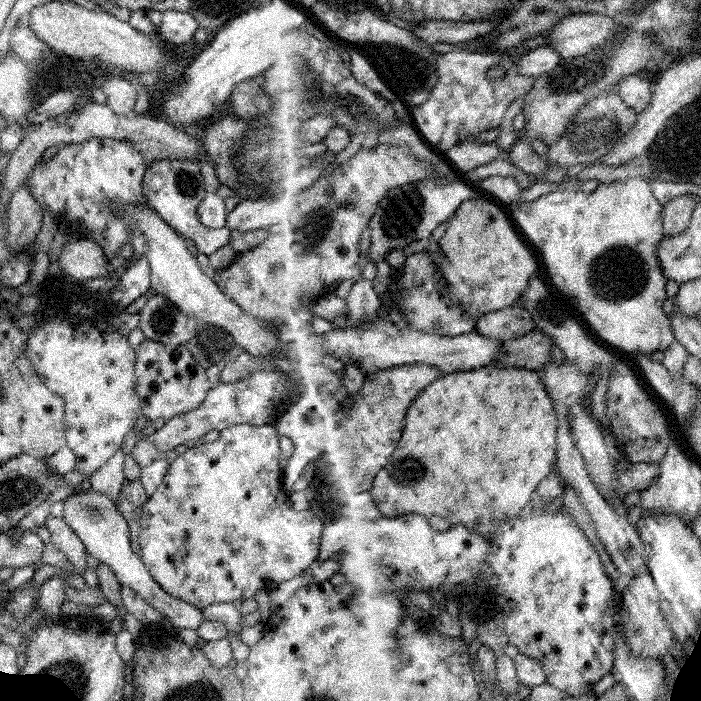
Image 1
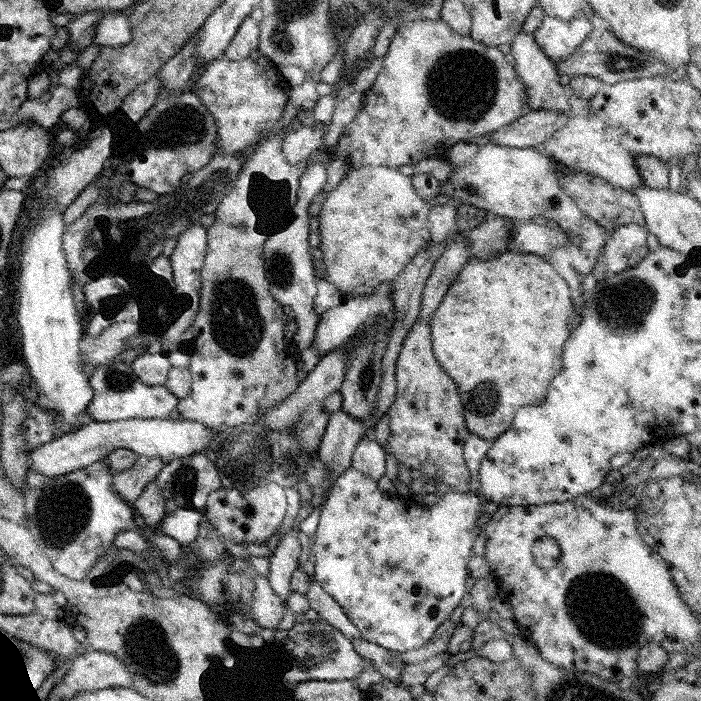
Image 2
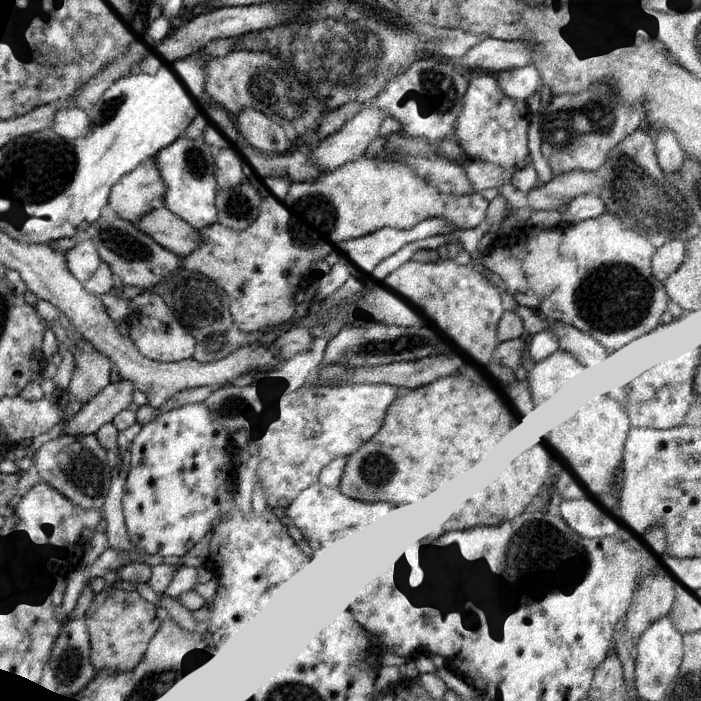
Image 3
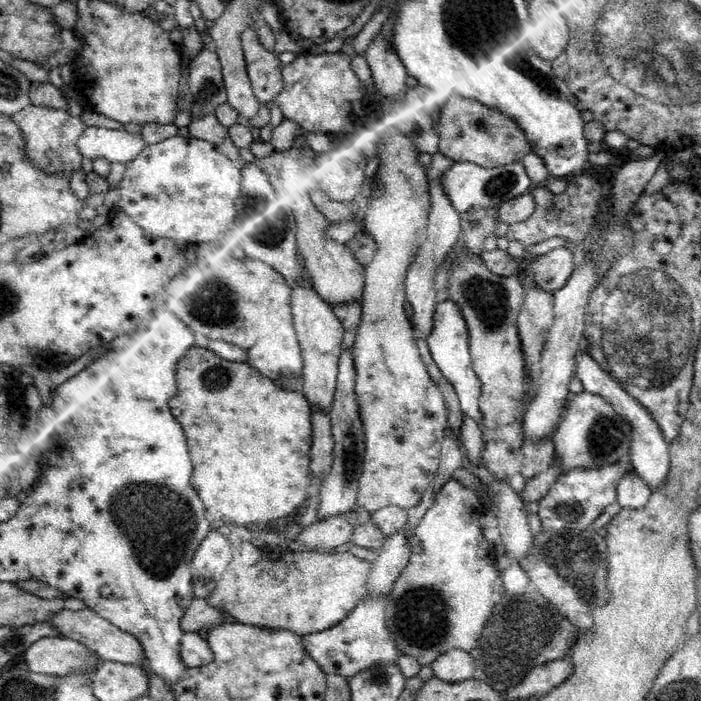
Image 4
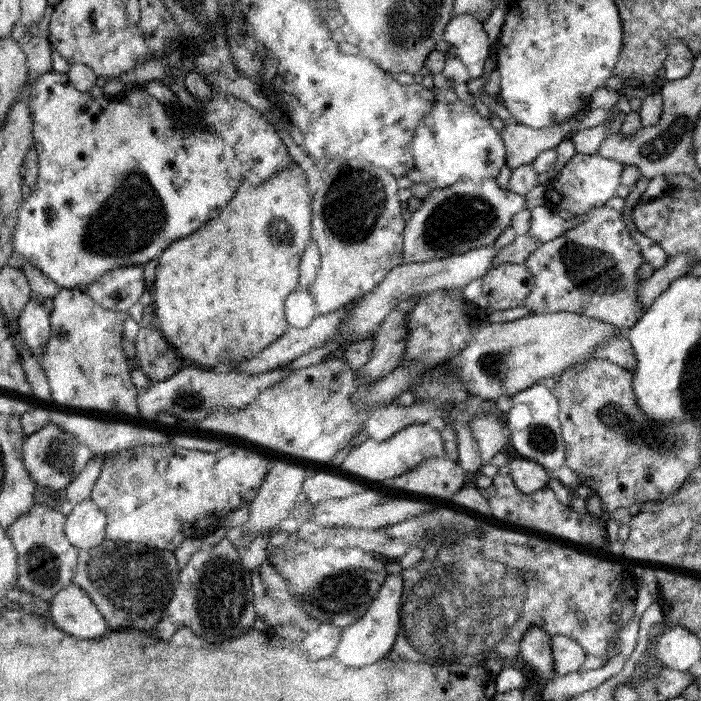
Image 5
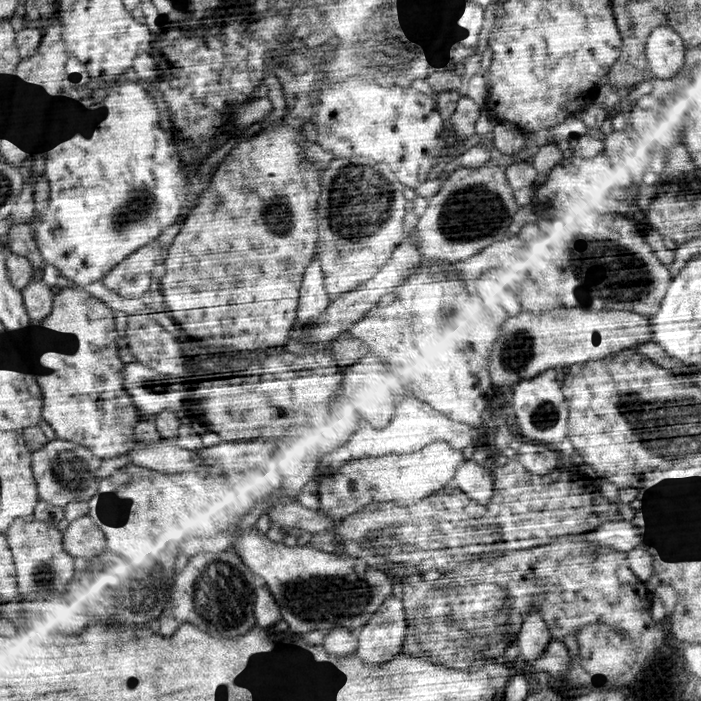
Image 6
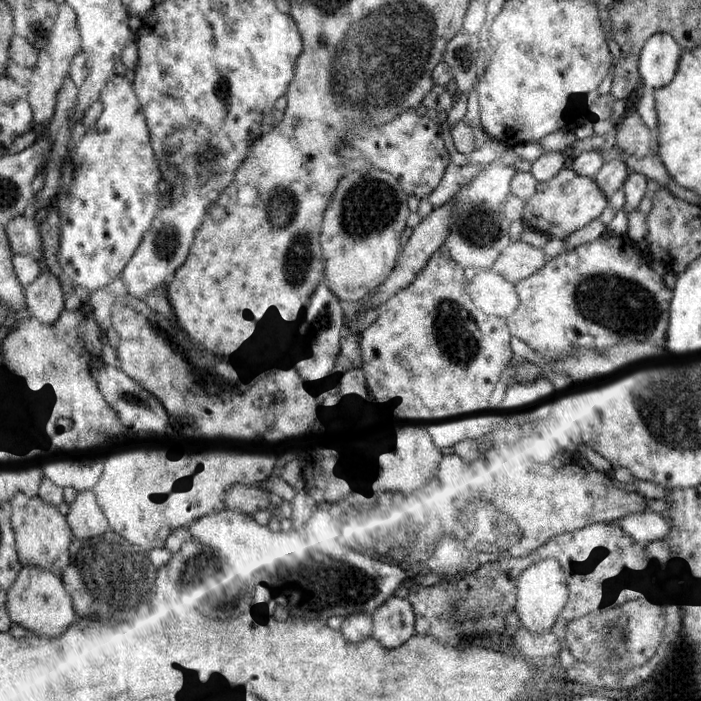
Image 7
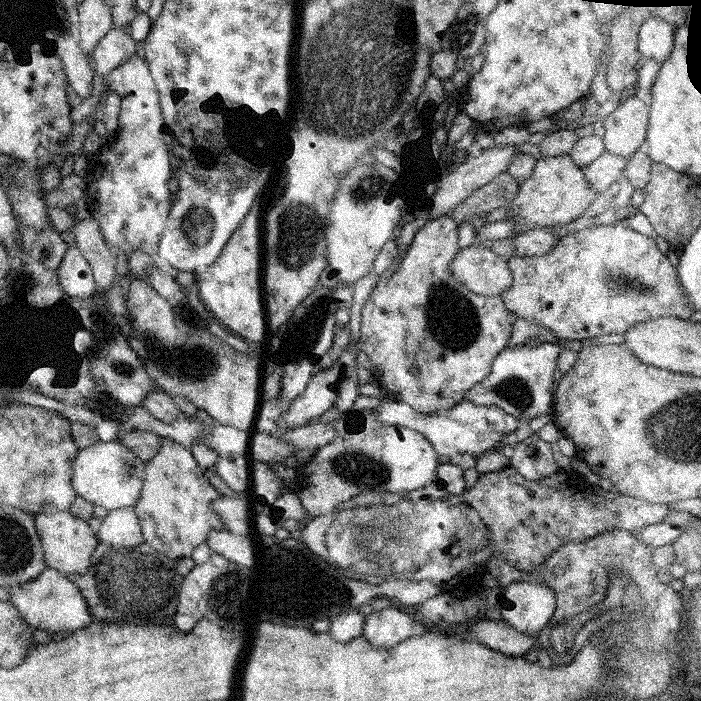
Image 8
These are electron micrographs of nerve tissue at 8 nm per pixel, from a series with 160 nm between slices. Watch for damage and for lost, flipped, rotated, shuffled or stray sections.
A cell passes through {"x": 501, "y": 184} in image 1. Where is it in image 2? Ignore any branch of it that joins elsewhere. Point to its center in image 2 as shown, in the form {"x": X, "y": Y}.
{"x": 297, "y": 145}

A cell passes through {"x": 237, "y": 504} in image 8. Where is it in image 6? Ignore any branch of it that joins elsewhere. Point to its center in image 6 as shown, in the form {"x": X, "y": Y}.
{"x": 286, "y": 516}

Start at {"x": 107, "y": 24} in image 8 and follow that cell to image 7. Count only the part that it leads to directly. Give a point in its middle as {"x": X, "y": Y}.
{"x": 44, "y": 83}

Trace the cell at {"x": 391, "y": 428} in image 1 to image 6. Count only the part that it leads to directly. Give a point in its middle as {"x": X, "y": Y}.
{"x": 362, "y": 204}

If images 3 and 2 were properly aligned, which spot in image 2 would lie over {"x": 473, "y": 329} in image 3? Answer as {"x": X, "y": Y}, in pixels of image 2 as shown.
{"x": 407, "y": 218}

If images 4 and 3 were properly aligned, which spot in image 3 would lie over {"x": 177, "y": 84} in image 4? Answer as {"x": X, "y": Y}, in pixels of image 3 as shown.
{"x": 68, "y": 488}

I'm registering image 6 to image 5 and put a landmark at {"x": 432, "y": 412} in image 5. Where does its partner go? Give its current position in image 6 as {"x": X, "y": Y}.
{"x": 439, "y": 397}

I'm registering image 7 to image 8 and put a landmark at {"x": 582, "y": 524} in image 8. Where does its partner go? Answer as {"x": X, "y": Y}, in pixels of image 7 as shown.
{"x": 594, "y": 511}

